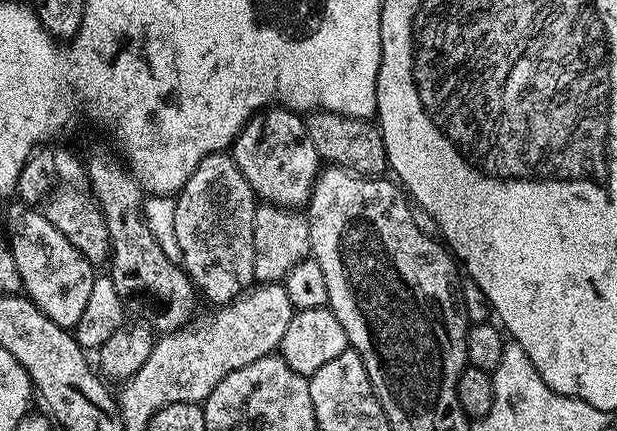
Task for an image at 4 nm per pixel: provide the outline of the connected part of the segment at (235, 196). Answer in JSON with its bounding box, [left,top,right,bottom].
[173,154,257,305]

